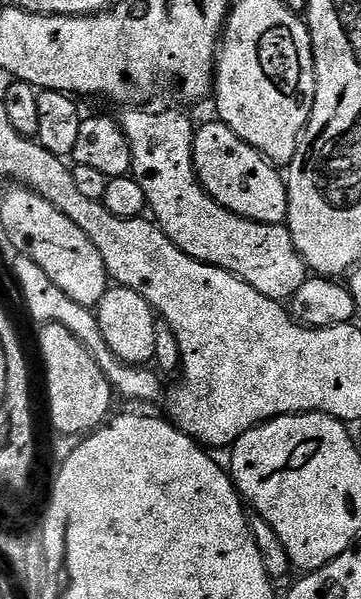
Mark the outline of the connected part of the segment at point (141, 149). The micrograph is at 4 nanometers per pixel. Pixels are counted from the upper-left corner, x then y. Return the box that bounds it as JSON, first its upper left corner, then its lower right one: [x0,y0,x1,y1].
[121,110,309,302]

